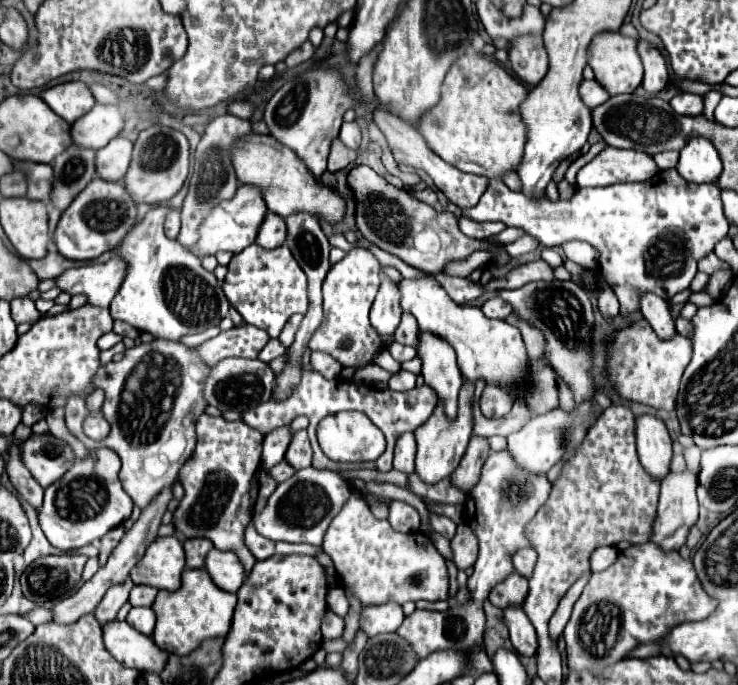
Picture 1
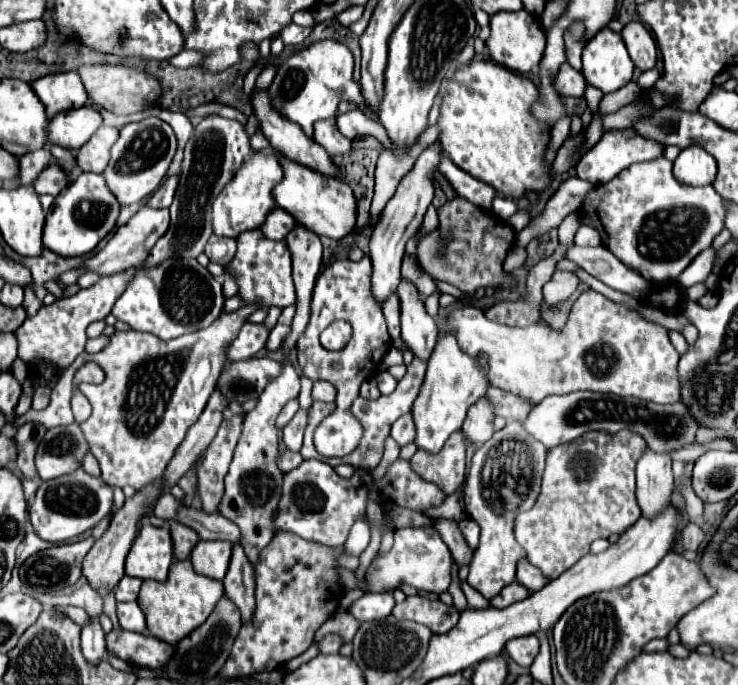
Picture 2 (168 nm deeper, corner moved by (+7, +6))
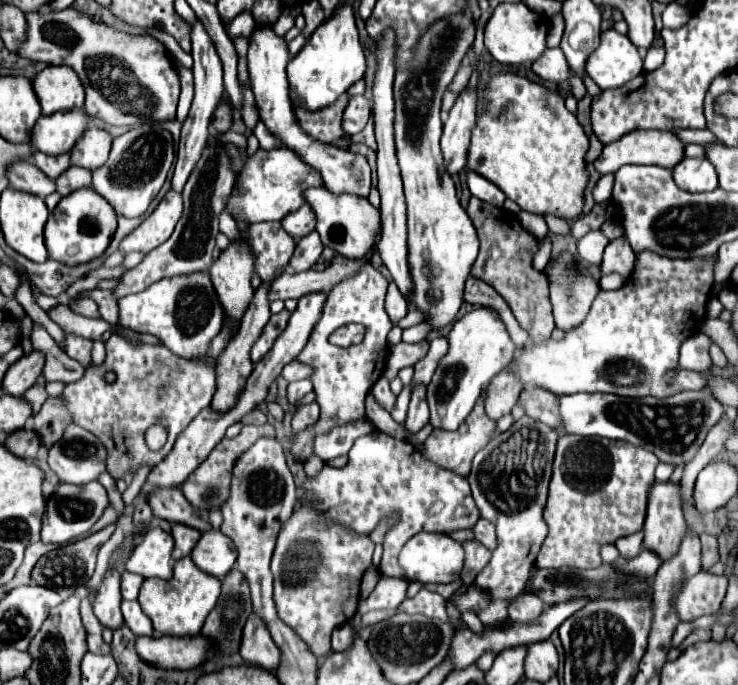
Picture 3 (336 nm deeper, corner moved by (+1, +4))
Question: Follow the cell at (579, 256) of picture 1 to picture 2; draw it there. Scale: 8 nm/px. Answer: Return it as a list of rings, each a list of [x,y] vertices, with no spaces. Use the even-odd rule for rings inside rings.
[[[580,226],[574,242],[580,244],[580,246],[600,246],[602,244],[600,242],[600,232],[592,230],[592,226]]]

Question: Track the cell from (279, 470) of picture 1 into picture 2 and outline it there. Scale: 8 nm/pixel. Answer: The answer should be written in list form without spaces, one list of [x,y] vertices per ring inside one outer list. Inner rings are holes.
[[[284,452],[282,456],[280,456],[280,460],[278,460],[278,466],[280,466],[280,470],[282,472],[290,472],[292,468],[296,468],[296,466],[300,466],[300,462],[302,462],[304,458],[298,454],[298,452]]]

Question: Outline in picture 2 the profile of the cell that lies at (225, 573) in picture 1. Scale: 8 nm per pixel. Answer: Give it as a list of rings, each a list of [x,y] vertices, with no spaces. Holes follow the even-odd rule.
[[[200,540],[190,554],[190,562],[198,574],[222,580],[228,570],[232,542],[226,540]]]

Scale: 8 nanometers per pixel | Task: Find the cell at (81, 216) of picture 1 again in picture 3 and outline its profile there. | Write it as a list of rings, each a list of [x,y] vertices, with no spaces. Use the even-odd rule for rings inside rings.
[[[92,186],[64,196],[44,228],[48,254],[54,256],[54,260],[62,260],[62,264],[84,264],[98,258],[108,248],[116,232],[116,218],[118,214],[114,206],[108,204]]]

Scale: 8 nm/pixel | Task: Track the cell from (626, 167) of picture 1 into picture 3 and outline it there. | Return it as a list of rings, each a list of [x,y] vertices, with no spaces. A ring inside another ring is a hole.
[[[632,130],[630,134],[624,134],[620,140],[614,140],[604,146],[602,154],[594,162],[594,168],[606,176],[618,172],[626,164],[654,164],[664,168],[674,168],[684,158],[684,144],[672,134],[664,130]]]

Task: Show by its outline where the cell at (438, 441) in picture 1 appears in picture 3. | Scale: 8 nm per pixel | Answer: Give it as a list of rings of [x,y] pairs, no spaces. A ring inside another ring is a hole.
[[[478,308],[462,316],[448,334],[448,352],[440,360],[432,382],[426,386],[430,424],[436,430],[458,430],[458,426],[472,412],[482,390],[490,380],[510,364],[514,358],[514,342],[510,340],[504,322],[490,308]]]

